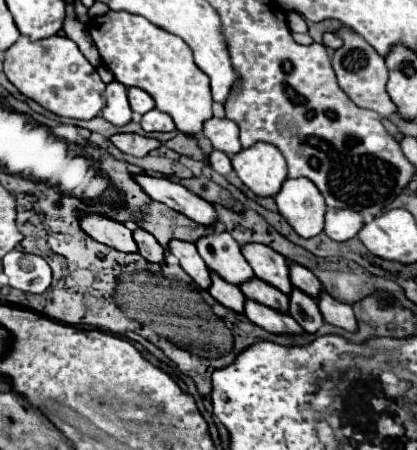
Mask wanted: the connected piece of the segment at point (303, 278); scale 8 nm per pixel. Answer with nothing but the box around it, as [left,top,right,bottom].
[288,262,322,298]

